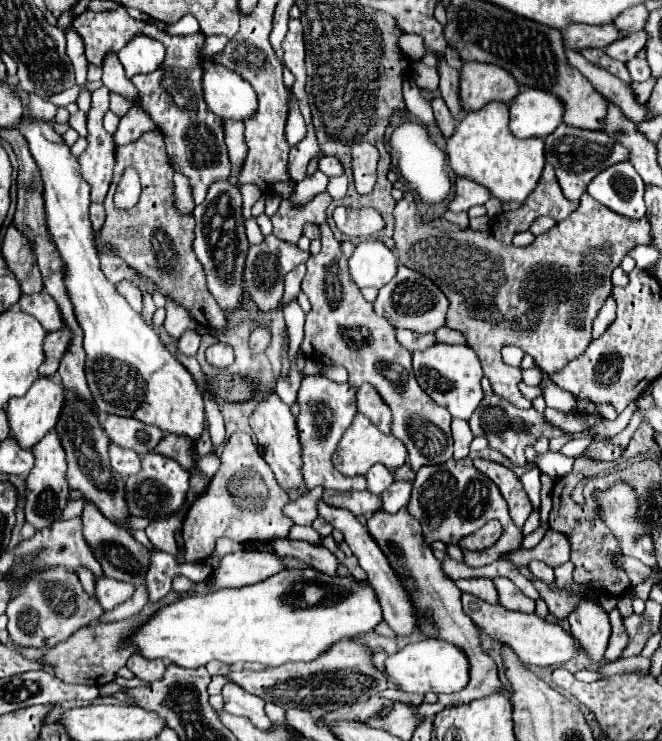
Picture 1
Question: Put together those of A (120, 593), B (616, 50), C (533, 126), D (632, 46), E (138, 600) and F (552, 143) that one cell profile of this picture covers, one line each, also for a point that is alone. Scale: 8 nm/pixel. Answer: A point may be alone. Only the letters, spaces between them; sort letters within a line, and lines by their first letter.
A
B D
C
E
F

